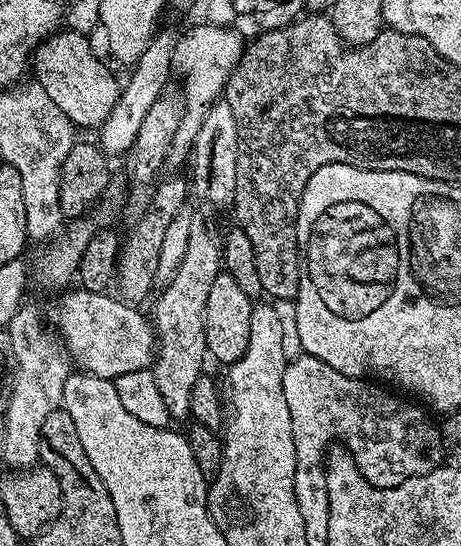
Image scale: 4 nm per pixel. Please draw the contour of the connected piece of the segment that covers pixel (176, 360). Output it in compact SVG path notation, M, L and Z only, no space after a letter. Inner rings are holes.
M200 218L194 220L192 230L188 234L188 251L184 254L184 262L180 262L180 270L176 272L170 284L165 285L157 293L154 304L154 334L156 337L156 355L152 371L156 378L156 386L160 386L160 395L164 397L164 406L168 406L171 421L187 419L192 406L192 386L196 386L196 378L204 375L202 368L208 361L206 350L206 307L208 306L208 290L212 282L224 271L222 262L223 237L210 224Z

